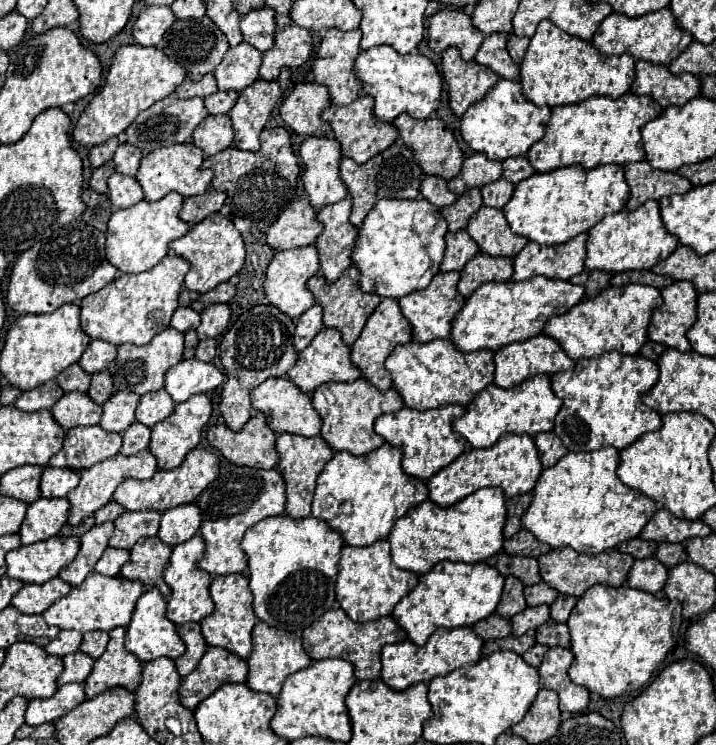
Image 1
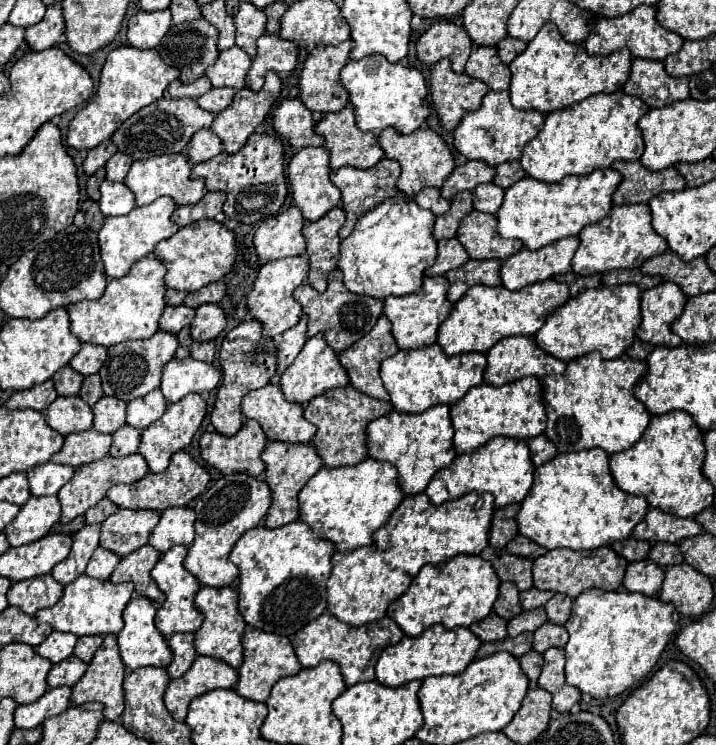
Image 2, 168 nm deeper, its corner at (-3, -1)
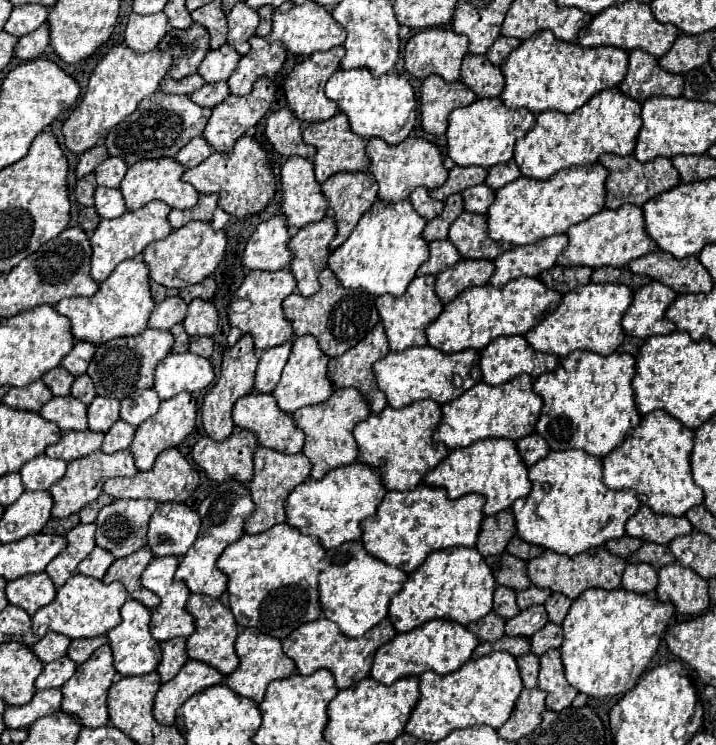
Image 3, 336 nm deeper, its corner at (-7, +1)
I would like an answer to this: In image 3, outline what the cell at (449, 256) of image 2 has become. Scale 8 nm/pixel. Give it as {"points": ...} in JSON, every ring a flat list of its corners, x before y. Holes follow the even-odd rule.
{"points":[[449,240,429,244,429,260,417,270,417,276,439,274,459,262,459,252]]}

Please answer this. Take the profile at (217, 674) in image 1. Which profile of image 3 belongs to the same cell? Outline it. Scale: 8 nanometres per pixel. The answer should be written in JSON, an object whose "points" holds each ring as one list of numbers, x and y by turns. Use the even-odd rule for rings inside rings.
{"points":[[187,660,179,674,167,684,161,684,159,692,155,694,153,718,165,726,175,724,175,712,181,704,185,704,185,700,189,700,199,690,215,686,219,682,223,682,223,676,219,676,215,668,199,664,195,660]]}

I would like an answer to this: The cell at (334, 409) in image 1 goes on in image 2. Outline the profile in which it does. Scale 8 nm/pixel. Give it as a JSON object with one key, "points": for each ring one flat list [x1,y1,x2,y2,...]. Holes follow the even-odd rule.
{"points":[[353,386,331,388,321,396,315,396,305,404,305,418,317,426,317,434,313,436,313,446,319,450,325,466,337,468,345,464,357,464,367,458,367,424,379,416,385,416,393,410,391,402,375,400]]}

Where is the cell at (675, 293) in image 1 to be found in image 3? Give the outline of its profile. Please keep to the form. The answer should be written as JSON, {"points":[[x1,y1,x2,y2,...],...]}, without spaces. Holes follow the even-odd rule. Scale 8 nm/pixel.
{"points":[[655,280,641,286,635,290,633,302,621,320,623,332,643,340,649,336,675,332,675,324,665,318,665,310,675,298,677,294,671,292,671,288,657,284]]}

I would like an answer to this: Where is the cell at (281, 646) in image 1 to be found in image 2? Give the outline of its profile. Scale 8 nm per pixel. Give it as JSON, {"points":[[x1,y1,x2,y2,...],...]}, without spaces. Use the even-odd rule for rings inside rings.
{"points":[[249,628,243,636,243,648,245,648,245,662,239,668,239,682,237,682,235,690,249,700,265,702,277,680,281,680,285,676,293,676,303,668,299,664,297,656,295,656,293,644,289,642,287,636,279,636,279,634,263,632,263,630,257,630,257,628]]}

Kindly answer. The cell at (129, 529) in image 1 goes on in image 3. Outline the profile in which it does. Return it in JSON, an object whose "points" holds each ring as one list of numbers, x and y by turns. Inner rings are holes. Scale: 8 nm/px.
{"points":[[139,498,139,500,113,500,113,504,103,506,95,520,95,544,107,552,111,552,115,558,125,558,139,548,147,544,147,524,151,514,155,512,157,502]]}

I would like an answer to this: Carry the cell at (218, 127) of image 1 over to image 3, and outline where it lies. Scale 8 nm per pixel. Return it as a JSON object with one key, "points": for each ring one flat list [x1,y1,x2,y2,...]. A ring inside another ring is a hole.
{"points":[[197,136,197,138,193,138,189,144,185,144,185,146,177,152,175,160,177,160,181,166,185,166,185,168,193,168,193,166,201,164,211,152,213,152,213,148,207,144,207,140,203,140,203,136]]}

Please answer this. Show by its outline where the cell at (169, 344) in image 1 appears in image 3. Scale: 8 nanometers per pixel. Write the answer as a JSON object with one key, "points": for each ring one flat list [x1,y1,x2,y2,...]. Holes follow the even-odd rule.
{"points":[[147,328,145,332,137,336,127,336,127,338,115,338,107,344,97,346,95,356,87,368,87,374,91,376,95,384,97,396,109,396,123,400,127,394,153,388,153,370,155,366,169,354,173,346,173,336,167,330,153,330]]}

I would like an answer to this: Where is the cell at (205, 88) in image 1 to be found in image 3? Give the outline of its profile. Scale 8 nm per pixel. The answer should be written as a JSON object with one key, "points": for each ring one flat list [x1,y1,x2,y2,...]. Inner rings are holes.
{"points":[[189,74,183,80,171,80,171,76,165,76,159,84,159,90,163,90,165,94,191,94,203,84,205,80,199,74]]}

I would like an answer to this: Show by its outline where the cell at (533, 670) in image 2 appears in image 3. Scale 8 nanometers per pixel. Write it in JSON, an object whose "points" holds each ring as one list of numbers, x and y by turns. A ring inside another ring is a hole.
{"points":[[533,654,519,656,517,666,519,666,521,678,523,678,523,686,535,688,537,686,537,674,539,674,539,658,535,658]]}

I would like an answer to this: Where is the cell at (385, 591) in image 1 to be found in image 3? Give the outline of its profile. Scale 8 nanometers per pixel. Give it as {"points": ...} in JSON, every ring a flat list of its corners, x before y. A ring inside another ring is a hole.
{"points":[[345,542,325,552,319,574,319,604,327,620,335,622,347,638,359,638,388,616,389,600,407,580,408,574,365,552,361,542]]}

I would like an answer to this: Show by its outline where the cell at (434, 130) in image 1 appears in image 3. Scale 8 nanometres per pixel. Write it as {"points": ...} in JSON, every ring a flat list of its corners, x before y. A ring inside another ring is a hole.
{"points":[[407,138,397,146,383,144,383,140,367,140,365,152,371,160,369,174,377,180,377,186,379,186,377,198,383,202,395,204,395,202,407,200,417,186,425,186,433,190,447,180,447,168,443,166,439,148,423,138]]}

